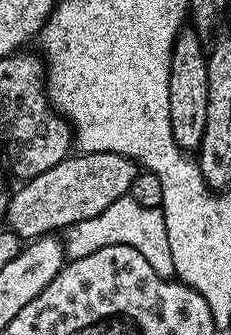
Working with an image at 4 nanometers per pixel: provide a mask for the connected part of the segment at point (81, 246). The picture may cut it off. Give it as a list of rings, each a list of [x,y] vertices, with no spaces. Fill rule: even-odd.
[[[131,195],[118,199],[118,203],[110,203],[110,207],[106,207],[102,215],[94,215],[94,219],[82,219],[67,226],[62,233],[62,244],[64,256],[68,259],[82,259],[82,255],[90,255],[111,245],[133,245],[146,259],[146,263],[158,271],[158,275],[169,279],[176,277],[174,255],[170,255],[170,239],[166,235],[163,212],[136,201]]]

